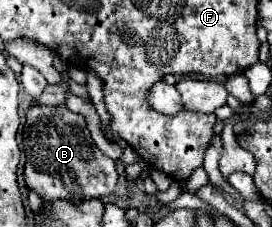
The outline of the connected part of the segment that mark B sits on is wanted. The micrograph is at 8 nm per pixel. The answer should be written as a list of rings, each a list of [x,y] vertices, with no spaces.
[[[33,105],[27,111],[23,131],[23,147],[27,155],[25,185],[43,201],[71,201],[75,205],[87,199],[107,197],[117,183],[115,161],[107,157],[91,139],[83,115],[47,105]]]

